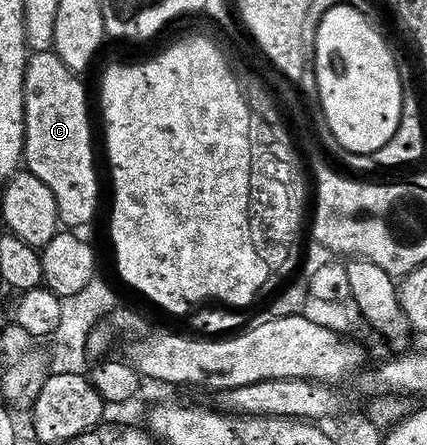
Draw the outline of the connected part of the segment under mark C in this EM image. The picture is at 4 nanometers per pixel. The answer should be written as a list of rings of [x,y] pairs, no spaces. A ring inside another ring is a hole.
[[[54,51],[33,52],[28,58],[26,96],[30,106],[30,136],[26,141],[26,165],[50,191],[58,203],[61,222],[69,230],[84,231],[100,213],[100,173],[96,170],[96,145],[92,142],[92,113],[88,110],[88,89],[81,78]]]

